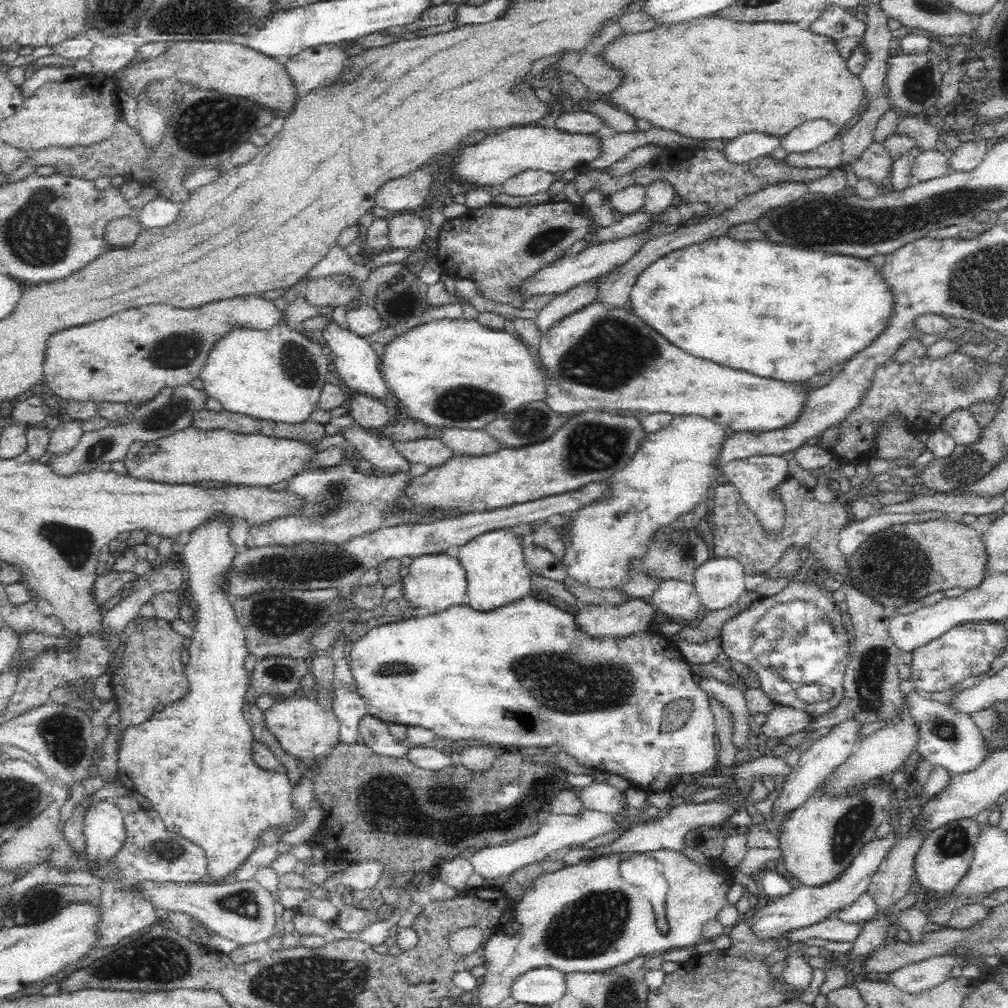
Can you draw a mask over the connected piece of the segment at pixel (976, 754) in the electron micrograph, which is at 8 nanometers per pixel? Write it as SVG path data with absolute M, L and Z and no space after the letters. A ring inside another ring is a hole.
M917 690L910 692L905 701L909 716L916 718L920 724L916 751L930 764L948 769L952 774L966 774L978 768L991 753L990 741L984 739L984 733L970 715L954 713L948 705L940 704Z

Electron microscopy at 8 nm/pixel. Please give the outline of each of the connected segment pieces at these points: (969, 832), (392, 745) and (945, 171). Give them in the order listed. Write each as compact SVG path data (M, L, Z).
M970 817L947 822L930 832L924 844L920 846L920 852L916 854L916 862L914 862L914 879L917 880L917 886L932 889L937 894L955 892L970 870L980 831L976 818Z
M366 714L358 724L358 732L362 743L374 750L376 754L396 758L404 758L408 748L396 742L388 724Z
M936 149L920 152L913 160L911 170L912 185L941 178L950 174L949 160L944 152Z

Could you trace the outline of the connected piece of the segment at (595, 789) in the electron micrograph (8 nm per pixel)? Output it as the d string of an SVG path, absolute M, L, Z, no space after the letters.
M594 782L590 786L582 786L577 797L582 807L604 813L620 814L626 807L623 792L607 783Z

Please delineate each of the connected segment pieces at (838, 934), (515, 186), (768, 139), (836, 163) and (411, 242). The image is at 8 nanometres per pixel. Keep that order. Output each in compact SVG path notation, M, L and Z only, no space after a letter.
M833 916L814 924L814 926L794 930L785 938L793 943L802 943L811 938L821 938L822 940L830 940L830 942L854 943L863 932L862 928L871 920L849 923L842 921L838 916Z
M526 170L502 184L508 196L535 196L546 193L554 184L552 173L540 170Z
M744 134L729 140L721 151L730 164L740 165L769 156L778 148L780 140L765 134Z
M840 136L834 137L830 142L819 146L808 153L789 154L781 160L786 166L793 168L830 168L840 167L841 144Z
M412 214L394 215L388 219L389 248L412 248L421 244L426 238L428 226L423 219Z

